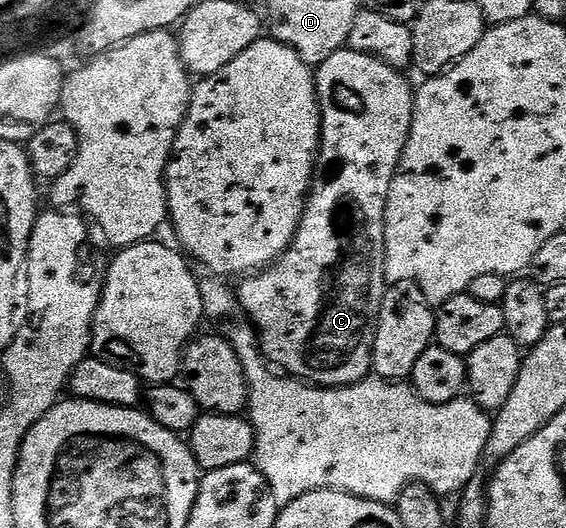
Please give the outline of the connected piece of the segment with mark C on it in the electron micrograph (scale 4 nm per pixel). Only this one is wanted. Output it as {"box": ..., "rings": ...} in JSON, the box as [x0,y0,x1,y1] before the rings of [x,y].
{"box":[237,49,415,387],"rings":[[[344,49],[333,53],[333,57],[329,57],[329,61],[318,64],[315,71],[315,92],[319,98],[319,112],[323,120],[321,121],[321,137],[319,138],[319,157],[317,160],[318,171],[311,184],[310,192],[307,196],[307,207],[303,211],[303,220],[301,225],[297,229],[297,233],[293,237],[293,241],[289,245],[289,249],[283,254],[280,259],[275,260],[270,267],[263,268],[258,273],[252,273],[242,280],[243,283],[240,287],[237,287],[237,298],[239,305],[244,315],[253,324],[257,336],[259,338],[259,345],[261,348],[261,354],[268,363],[274,365],[276,368],[282,369],[286,374],[294,375],[297,379],[302,379],[303,382],[312,384],[316,387],[348,387],[354,383],[359,383],[362,379],[368,378],[372,374],[373,368],[371,365],[371,350],[373,349],[373,341],[375,340],[375,325],[377,322],[377,316],[379,313],[379,302],[382,300],[385,294],[385,288],[388,286],[389,280],[387,274],[383,272],[383,266],[385,265],[385,205],[387,204],[387,198],[389,197],[389,189],[393,185],[393,177],[397,173],[399,168],[399,162],[401,161],[401,153],[405,149],[407,144],[407,138],[411,132],[411,122],[413,121],[413,109],[415,108],[415,91],[413,90],[413,83],[406,79],[404,72],[397,67],[390,67],[384,59],[379,59],[376,55],[370,55],[369,53],[361,53],[360,51],[353,51],[350,49]]]}

